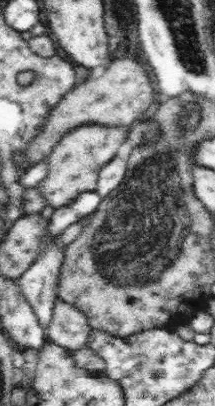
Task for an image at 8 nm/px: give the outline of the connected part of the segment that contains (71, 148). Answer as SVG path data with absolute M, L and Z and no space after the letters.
M88 123L70 130L60 138L46 158L48 174L38 184L38 190L41 191L47 205L58 209L74 202L74 199L84 191L96 191L100 170L117 157L118 148L128 140L129 133L129 126L102 126L99 123Z

